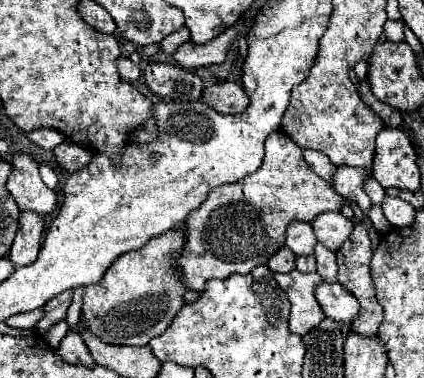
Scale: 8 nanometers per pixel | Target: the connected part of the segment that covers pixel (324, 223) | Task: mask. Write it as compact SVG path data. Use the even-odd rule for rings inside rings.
M327 212L321 214L313 224L317 240L327 244L329 250L339 250L339 246L349 238L353 232L353 222L347 220L341 212Z

